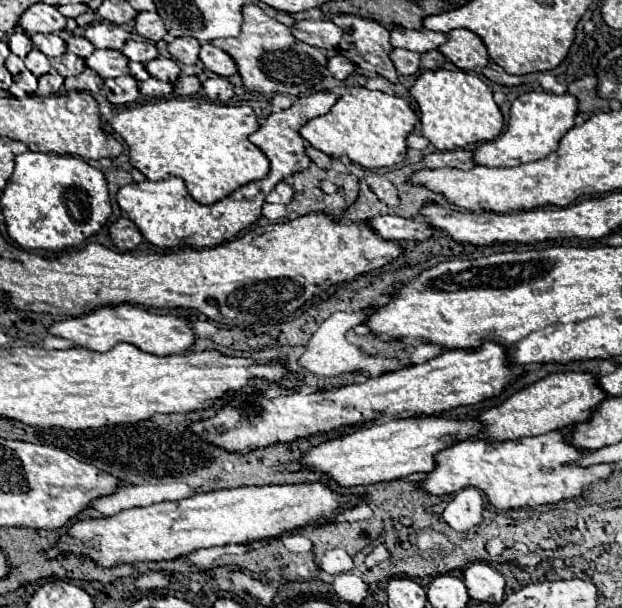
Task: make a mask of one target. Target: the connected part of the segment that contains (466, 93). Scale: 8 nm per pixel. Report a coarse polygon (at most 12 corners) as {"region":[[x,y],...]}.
{"region":[[462,69],[424,71],[410,93],[440,151],[492,141],[504,119]]}

